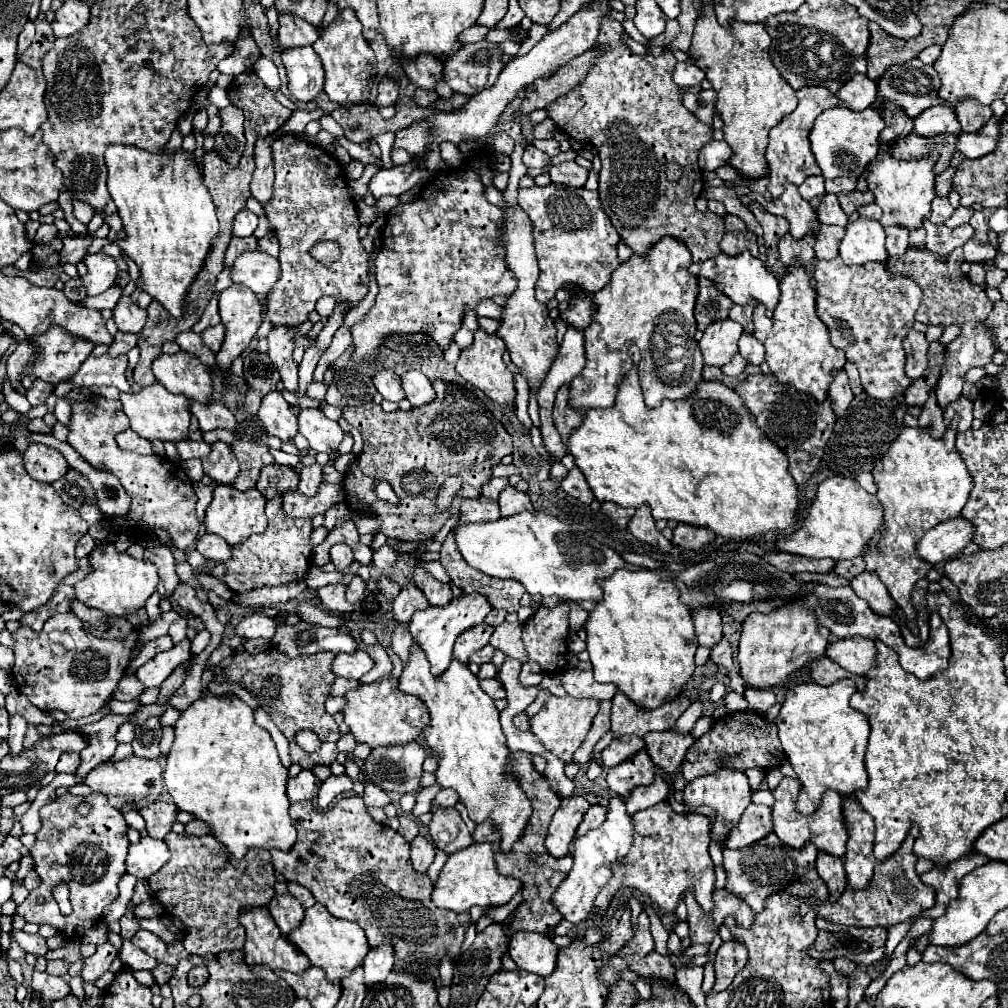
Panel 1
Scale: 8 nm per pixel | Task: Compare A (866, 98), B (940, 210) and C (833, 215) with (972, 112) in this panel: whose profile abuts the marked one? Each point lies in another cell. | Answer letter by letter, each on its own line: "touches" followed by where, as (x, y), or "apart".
A: apart
B: apart
C: apart

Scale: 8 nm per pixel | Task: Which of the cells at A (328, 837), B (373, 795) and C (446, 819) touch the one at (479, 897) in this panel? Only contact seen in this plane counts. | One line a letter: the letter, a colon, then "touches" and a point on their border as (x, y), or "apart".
A: touches (443, 907)
B: apart
C: touches (461, 849)

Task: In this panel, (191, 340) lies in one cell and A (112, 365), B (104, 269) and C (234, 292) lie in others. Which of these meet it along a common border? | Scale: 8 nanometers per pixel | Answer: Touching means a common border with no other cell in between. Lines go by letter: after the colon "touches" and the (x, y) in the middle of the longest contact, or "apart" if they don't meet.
A: apart
B: apart
C: touches (217, 361)

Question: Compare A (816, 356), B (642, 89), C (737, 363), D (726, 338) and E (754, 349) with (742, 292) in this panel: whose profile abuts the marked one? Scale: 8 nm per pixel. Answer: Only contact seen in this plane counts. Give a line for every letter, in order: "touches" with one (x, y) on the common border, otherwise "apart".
A: touches (775, 305)
B: touches (706, 259)
C: apart
D: apart
E: apart

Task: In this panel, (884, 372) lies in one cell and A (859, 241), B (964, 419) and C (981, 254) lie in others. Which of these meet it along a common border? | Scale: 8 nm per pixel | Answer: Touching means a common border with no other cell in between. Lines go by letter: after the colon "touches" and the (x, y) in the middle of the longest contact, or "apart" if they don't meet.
A: touches (859, 265)
B: apart
C: apart

